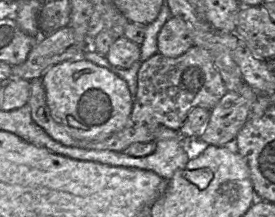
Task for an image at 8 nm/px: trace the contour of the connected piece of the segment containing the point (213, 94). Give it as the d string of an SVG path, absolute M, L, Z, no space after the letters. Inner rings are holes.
M192 45L186 52L174 58L157 52L140 65L137 73L137 93L133 98L132 111L126 126L104 140L87 141L73 138L52 117L46 104L41 78L32 79L29 82L30 97L27 104L30 107L31 117L53 140L69 147L114 152L123 152L134 143L153 142L159 126L178 131L192 108L203 107L210 111L227 92L215 67L213 56L208 50Z

